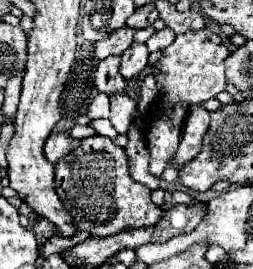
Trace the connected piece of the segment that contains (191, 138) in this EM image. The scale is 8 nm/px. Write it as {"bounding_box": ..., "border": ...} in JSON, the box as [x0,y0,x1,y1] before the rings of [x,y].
{"bounding_box":[168,106,210,170],"border":[[[192,106],[182,130],[180,146],[168,164],[174,164],[178,170],[182,170],[184,164],[194,160],[196,154],[200,152],[202,138],[208,132],[208,126],[210,126],[210,112],[202,106]]]}

